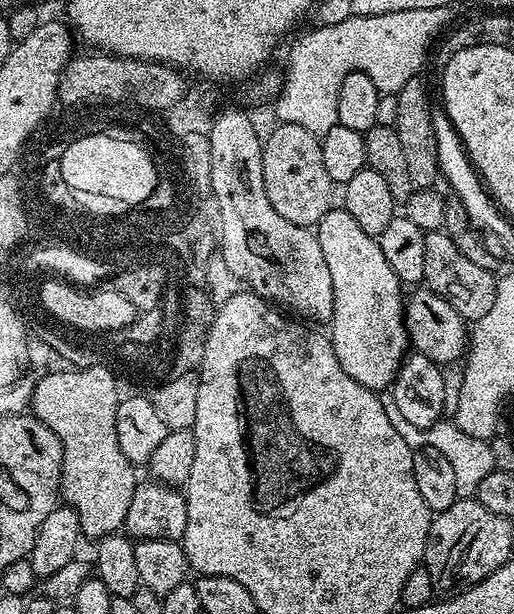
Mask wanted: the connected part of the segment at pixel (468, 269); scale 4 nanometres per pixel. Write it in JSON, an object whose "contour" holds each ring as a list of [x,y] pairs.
{"contour":[[[445,231],[427,232],[425,264],[424,283],[427,290],[450,301],[450,305],[454,305],[456,312],[465,321],[474,321],[484,316],[492,307],[497,276],[492,271],[482,269],[482,265],[474,265],[474,261],[470,261],[470,257],[465,257],[462,249],[458,249],[458,245],[450,241]]]}

